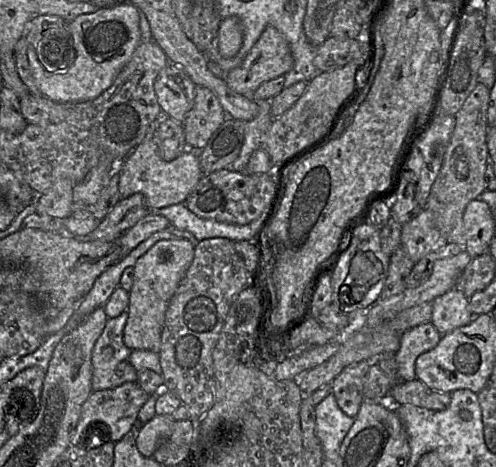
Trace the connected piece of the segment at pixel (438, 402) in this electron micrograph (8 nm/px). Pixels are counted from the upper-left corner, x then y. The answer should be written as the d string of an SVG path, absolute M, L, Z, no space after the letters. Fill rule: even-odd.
M417 378L392 386L388 395L393 403L412 404L434 411L446 410L451 401L450 393L435 391Z

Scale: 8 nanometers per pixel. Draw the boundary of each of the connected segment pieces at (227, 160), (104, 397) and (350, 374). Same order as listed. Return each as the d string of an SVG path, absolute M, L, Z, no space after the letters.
M228 116L210 137L199 155L204 176L221 169L231 169L244 143L245 121Z
M124 382L114 388L93 391L82 407L71 445L82 445L87 448L100 446L94 445L89 436L92 436L92 439L98 438L99 435L104 434L106 431L109 434L109 429L114 429L114 431L107 437L108 440L112 440L114 443L120 441L133 429L138 413L149 396L138 382Z
M355 364L345 368L331 383L332 392L340 409L355 419L363 402L364 376L368 364Z

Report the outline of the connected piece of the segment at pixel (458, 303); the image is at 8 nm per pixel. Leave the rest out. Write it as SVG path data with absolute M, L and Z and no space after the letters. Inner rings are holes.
M456 288L436 297L431 304L431 323L441 335L466 326L473 320L469 298Z

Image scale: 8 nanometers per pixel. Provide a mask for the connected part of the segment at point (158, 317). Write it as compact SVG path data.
M160 240L136 262L129 292L128 319L123 332L124 344L131 350L160 352L168 305L193 261L194 252L195 246L189 240Z

